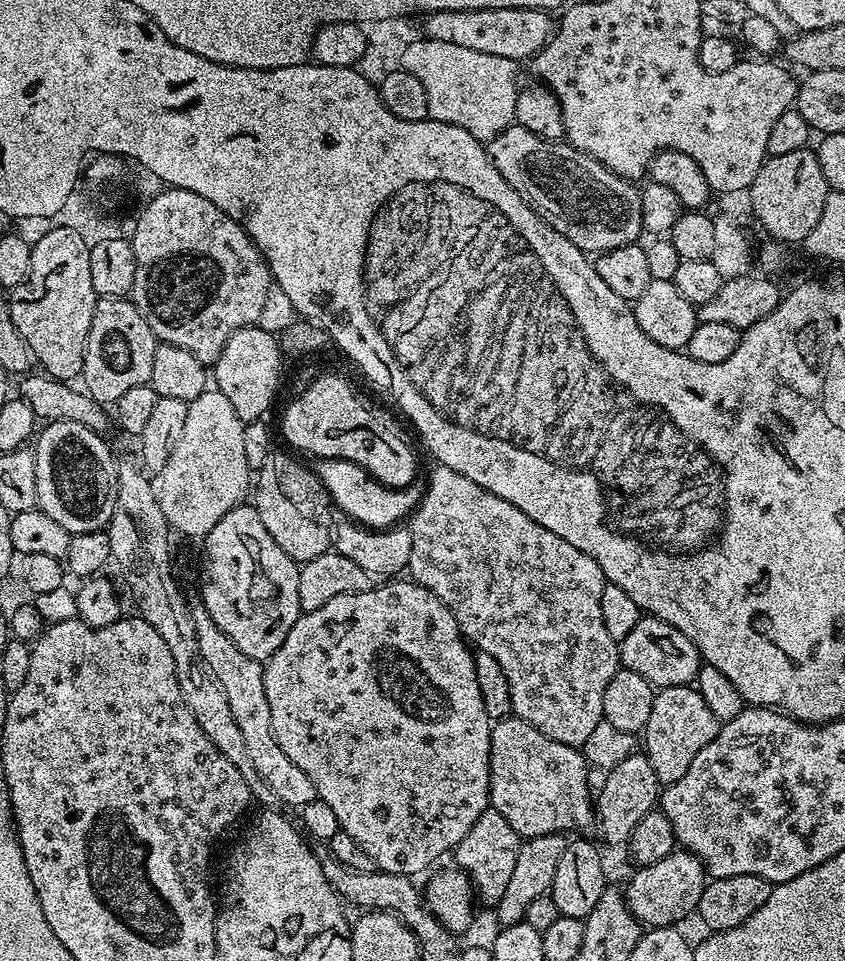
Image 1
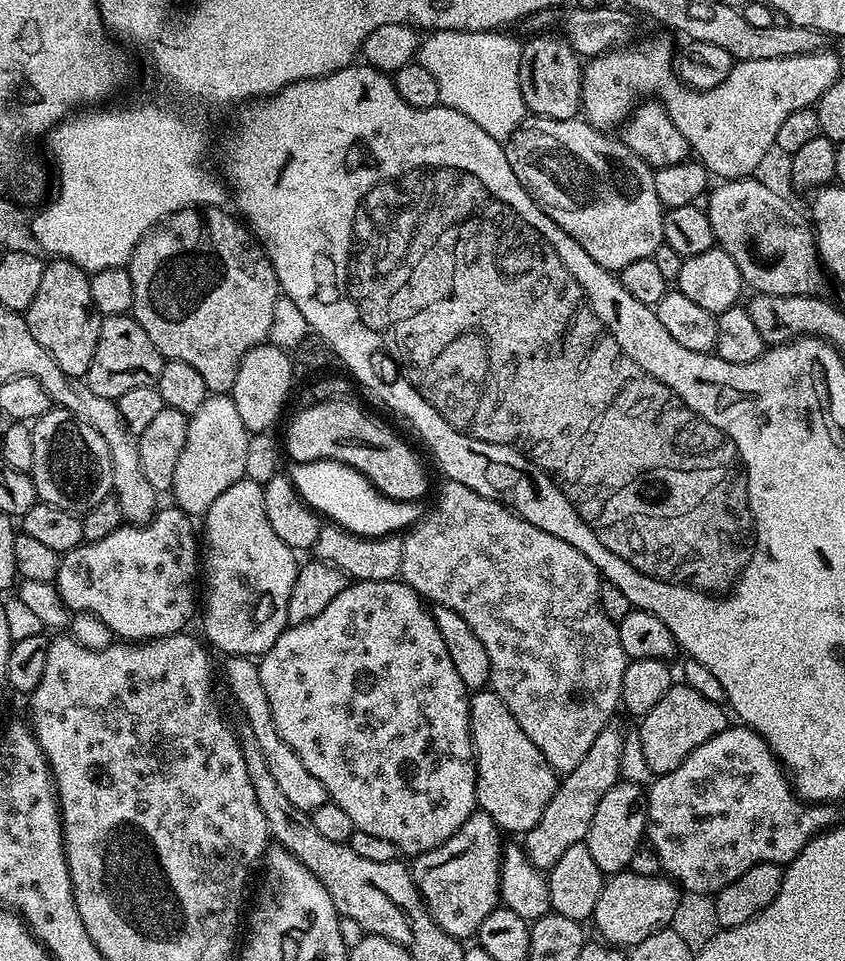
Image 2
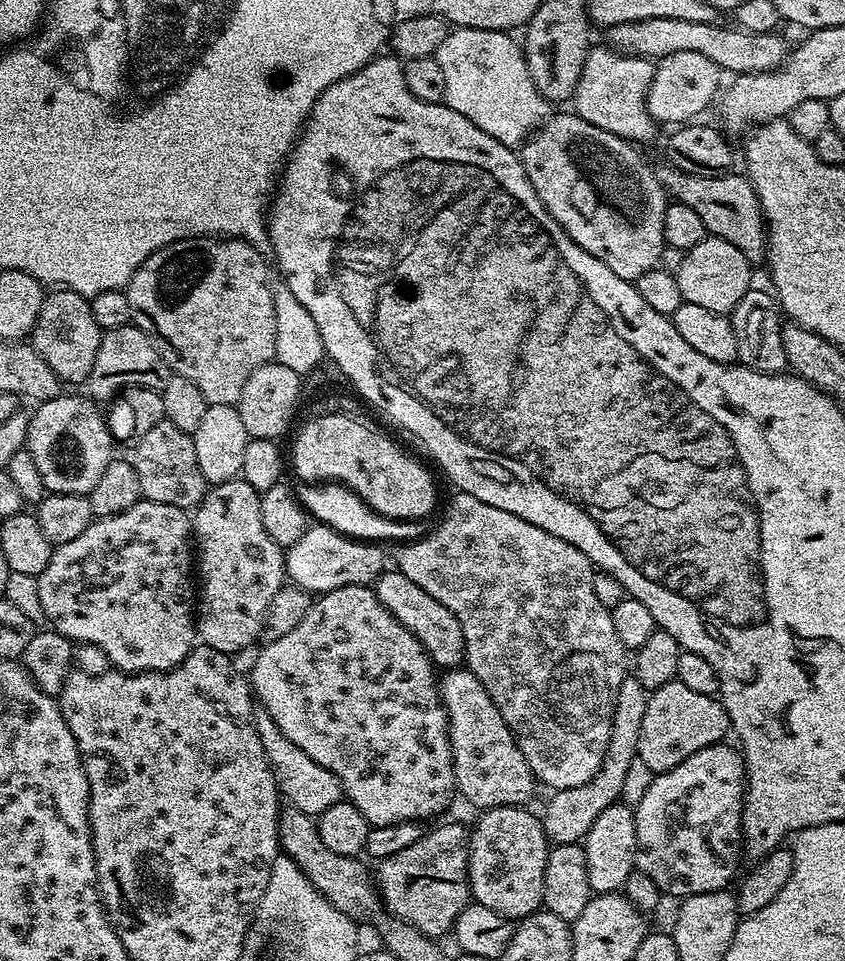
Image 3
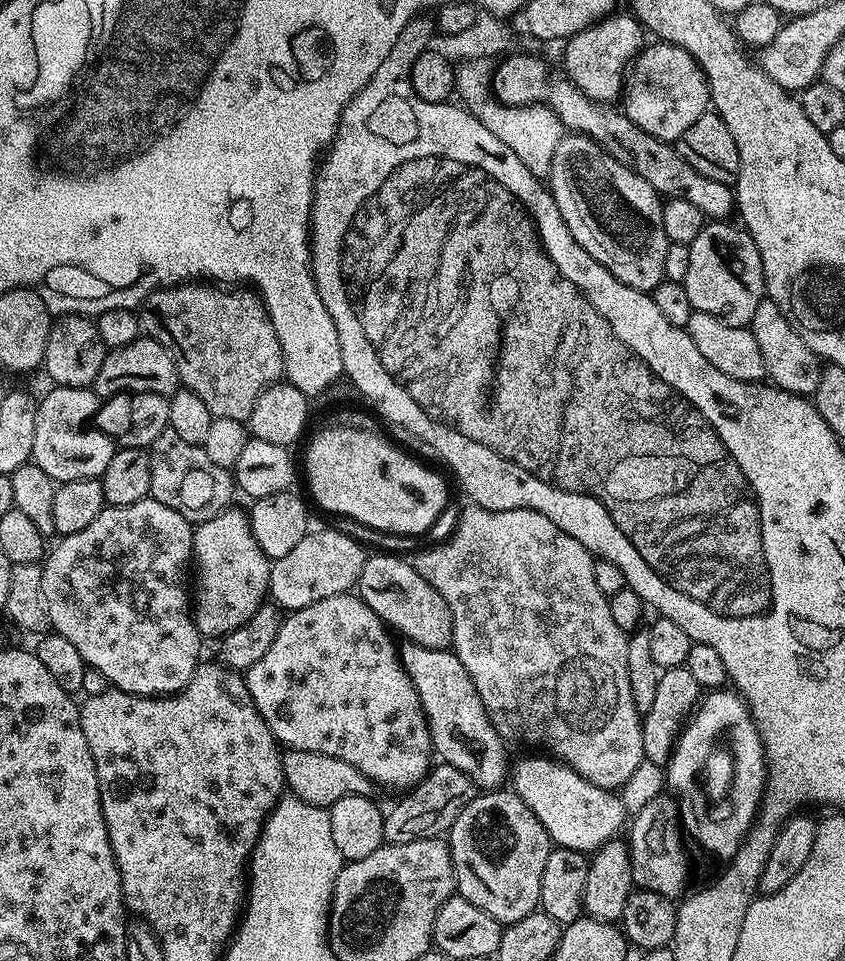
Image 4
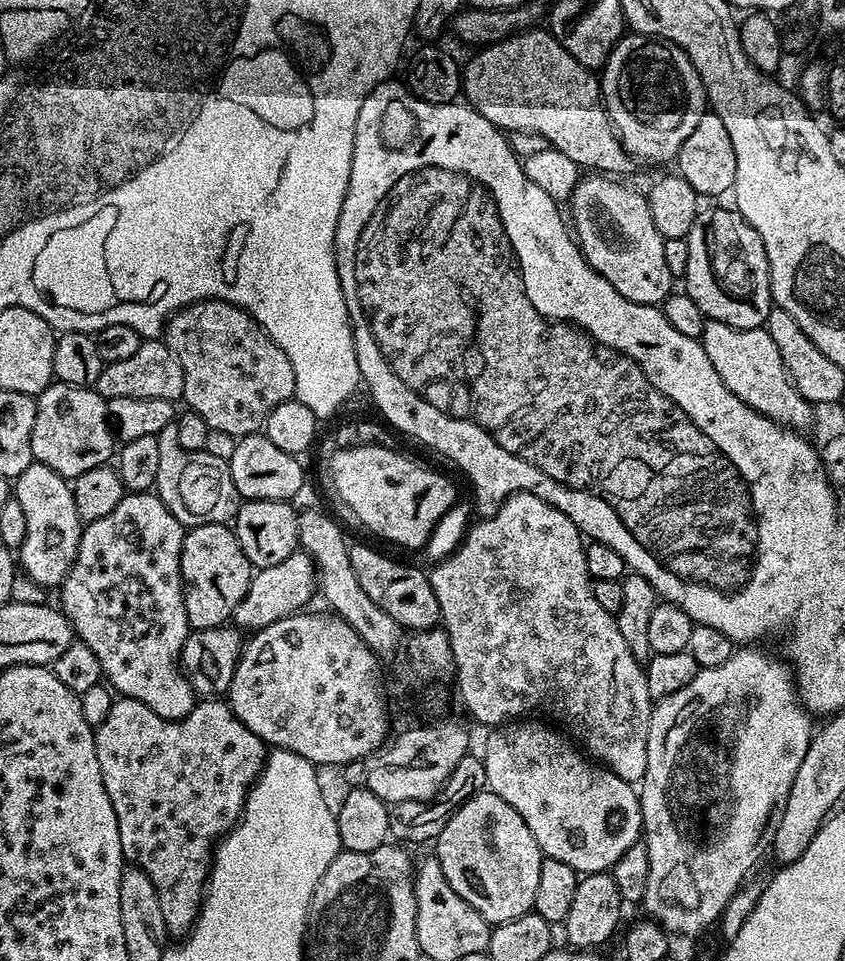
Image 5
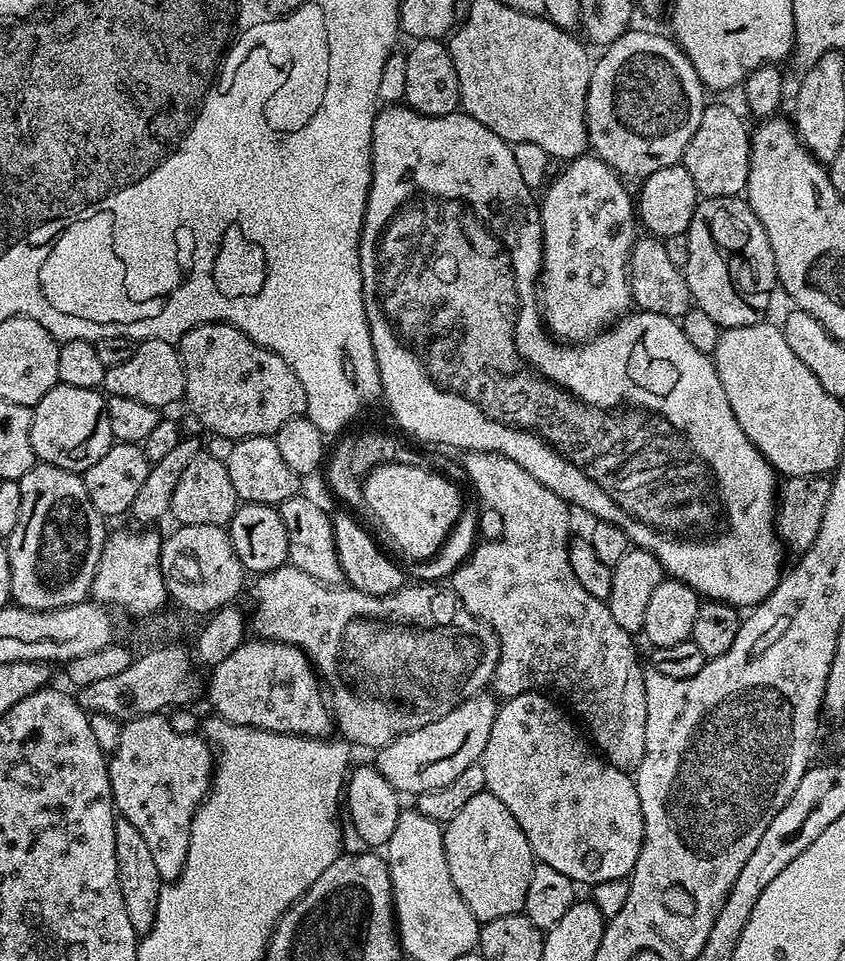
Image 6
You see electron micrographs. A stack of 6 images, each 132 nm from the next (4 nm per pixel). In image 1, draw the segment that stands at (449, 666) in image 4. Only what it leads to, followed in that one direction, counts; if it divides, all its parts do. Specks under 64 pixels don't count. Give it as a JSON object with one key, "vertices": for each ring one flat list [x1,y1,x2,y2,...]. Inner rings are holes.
{"vertices":[[515,714,495,721,490,734,491,811,502,814,522,838,546,834,584,834,594,824,594,792,588,789,590,765,580,748,554,742]]}

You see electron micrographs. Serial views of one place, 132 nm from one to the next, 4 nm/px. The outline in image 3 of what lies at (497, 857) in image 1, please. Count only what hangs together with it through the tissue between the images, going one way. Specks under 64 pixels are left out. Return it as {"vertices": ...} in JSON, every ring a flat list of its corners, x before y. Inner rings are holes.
{"vertices":[[440,824,433,832,425,831,414,842,414,846,406,846,406,850,398,850,398,854,390,854,390,858,379,861,375,869,374,880,378,885,380,899,384,901,387,911,397,920,412,924,422,934,433,938,448,936,456,924,458,914,470,902,468,886,468,837,467,827,460,824]]}

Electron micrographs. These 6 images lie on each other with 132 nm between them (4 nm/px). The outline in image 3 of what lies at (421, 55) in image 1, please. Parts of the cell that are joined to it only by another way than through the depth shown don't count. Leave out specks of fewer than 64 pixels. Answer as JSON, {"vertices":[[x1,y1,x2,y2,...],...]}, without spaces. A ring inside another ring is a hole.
{"vertices":[[453,27,446,42,438,46,435,58,446,82,443,103,474,122,490,138,516,150,549,119,550,105,530,78,523,47,508,36,507,31]]}

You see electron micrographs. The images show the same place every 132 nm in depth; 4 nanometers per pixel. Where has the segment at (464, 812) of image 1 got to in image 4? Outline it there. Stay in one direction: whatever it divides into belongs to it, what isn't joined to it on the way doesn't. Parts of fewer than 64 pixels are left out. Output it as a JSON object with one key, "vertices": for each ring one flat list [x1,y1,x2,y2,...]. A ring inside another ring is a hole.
{"vertices":[[356,594,322,598,322,602,314,602,305,608,289,611,280,621,280,629,274,638,274,643,270,645,270,650,266,650,263,658,254,662,254,666,250,666,246,673,250,698,254,702,258,714,266,722,266,726,270,726,277,741,285,749,310,750,314,754,330,754,330,758,342,758,342,762,350,762,350,766,354,766,354,770,366,774,366,778,370,778,372,783,381,789,407,790,421,783,434,764,432,739,424,711,420,706,420,699,406,670,400,665,400,653,397,645,395,643,392,645,391,639,393,640,393,637,390,635,389,629,376,617,374,610,370,610,370,606,366,606,366,602]]}

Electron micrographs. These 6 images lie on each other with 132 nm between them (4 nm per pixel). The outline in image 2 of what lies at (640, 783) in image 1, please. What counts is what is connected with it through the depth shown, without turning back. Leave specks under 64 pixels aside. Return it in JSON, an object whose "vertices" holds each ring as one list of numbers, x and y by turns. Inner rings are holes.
{"vertices":[[621,779,610,790,602,802,598,802,598,810,594,810,594,822,590,822,586,841,594,862,606,874,615,874,627,869,630,858,634,858,636,849,641,847,648,826,648,801,646,792,639,784,632,784]]}

